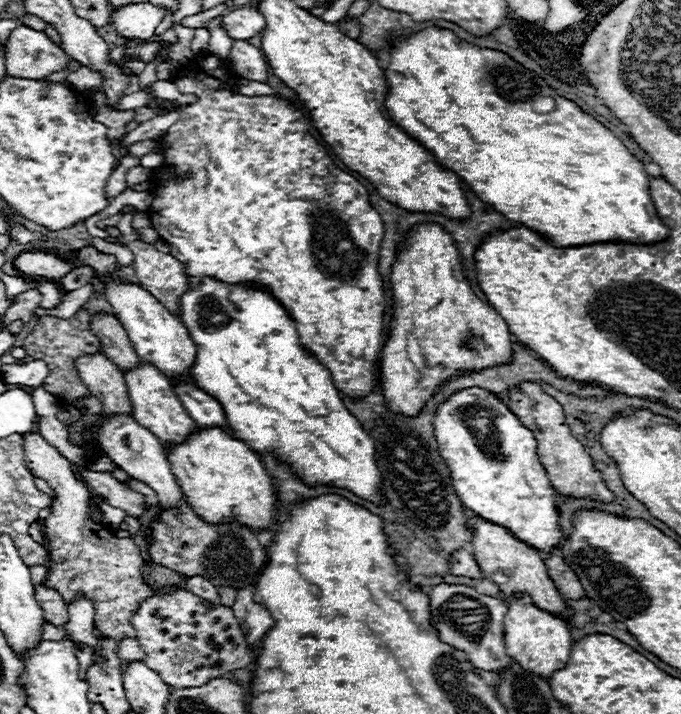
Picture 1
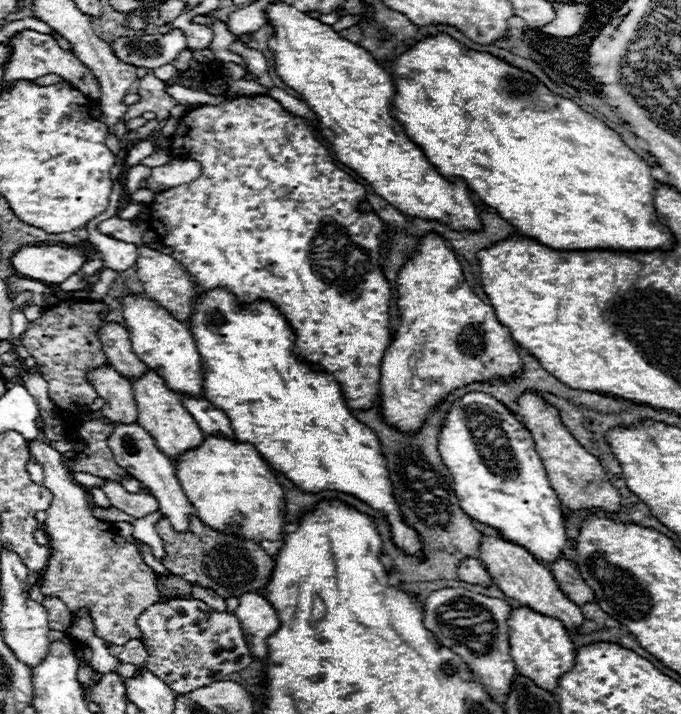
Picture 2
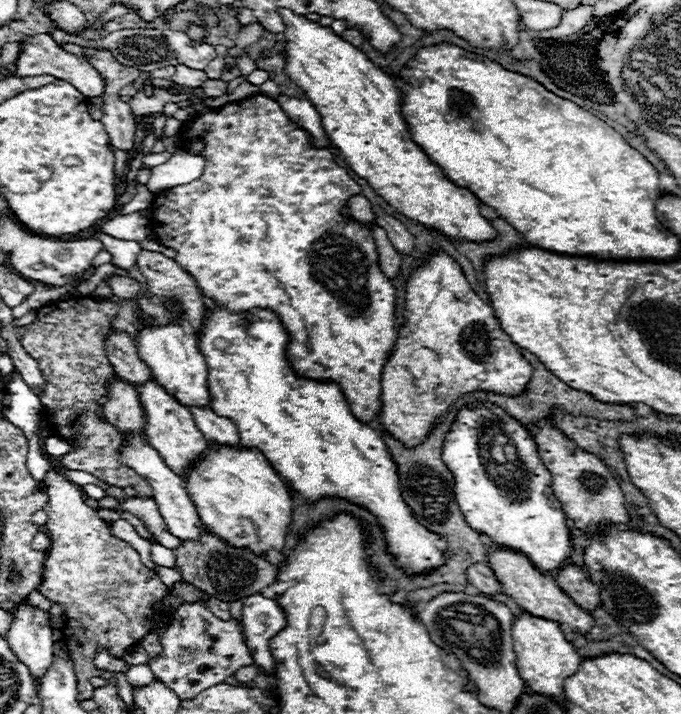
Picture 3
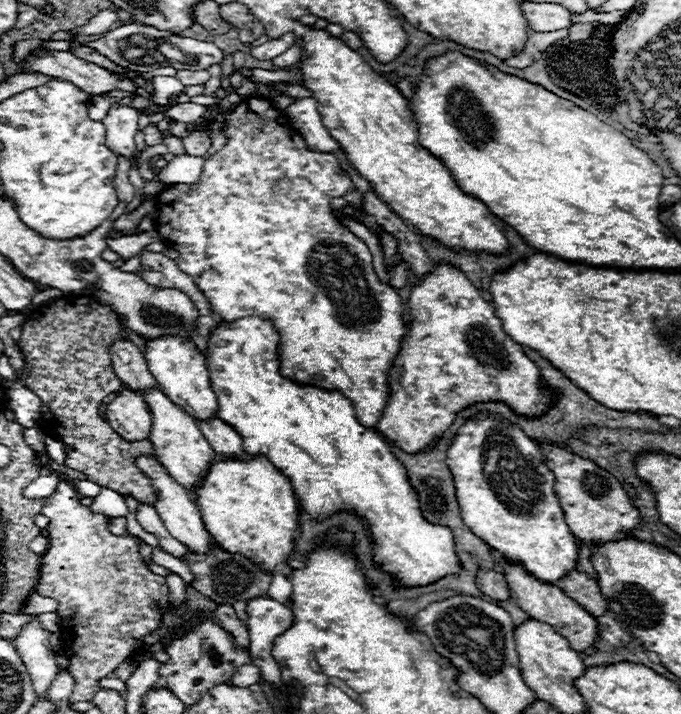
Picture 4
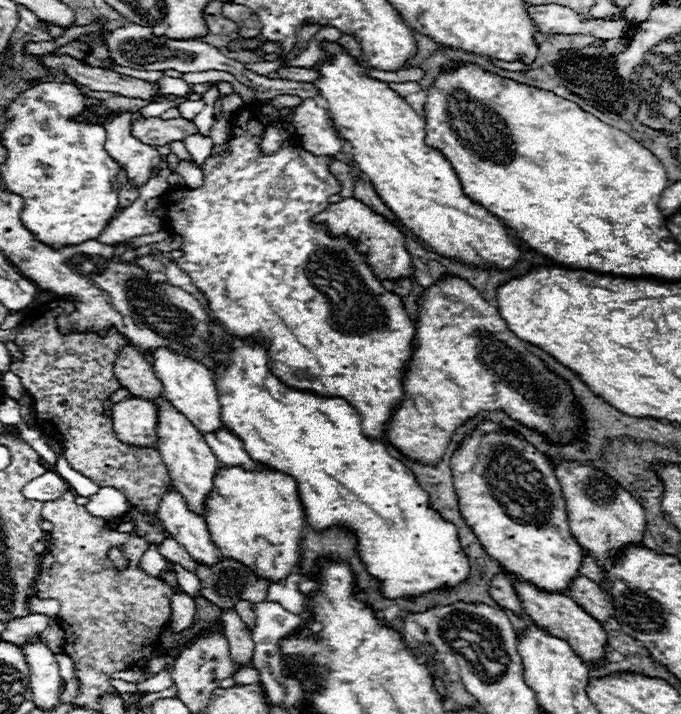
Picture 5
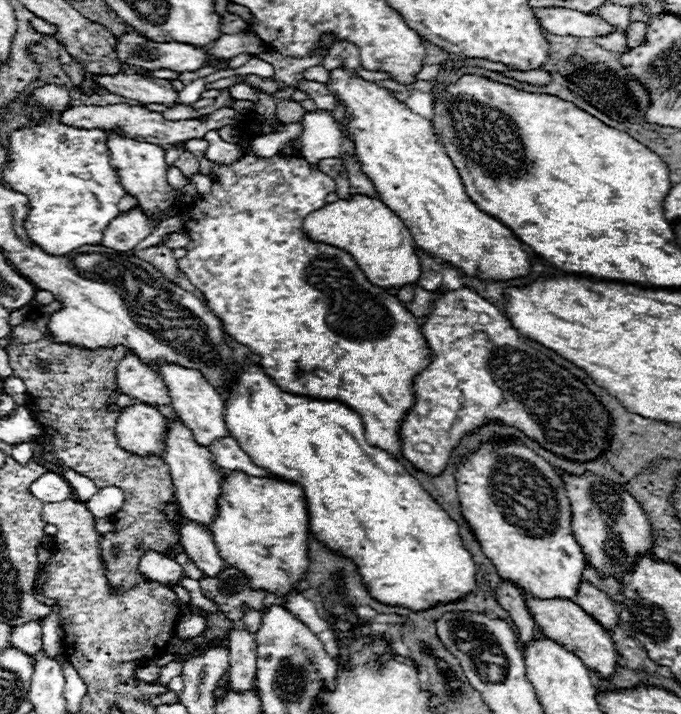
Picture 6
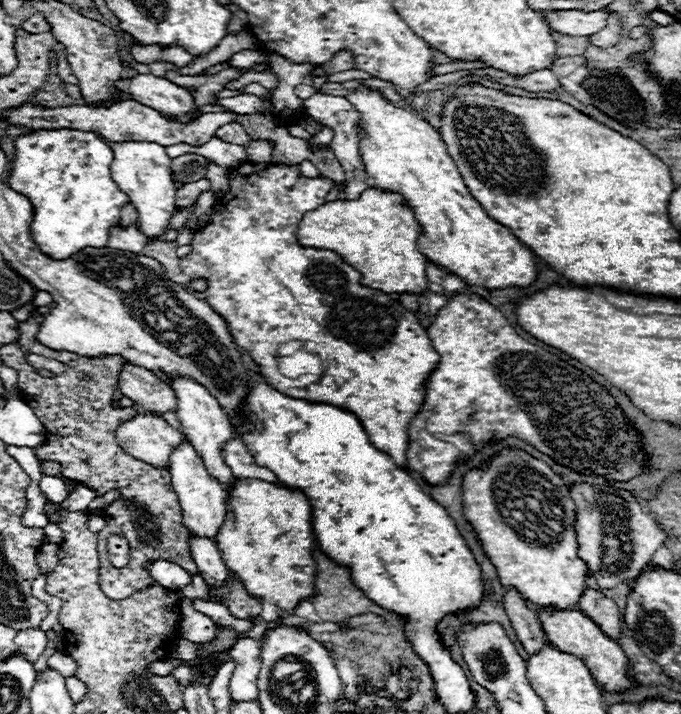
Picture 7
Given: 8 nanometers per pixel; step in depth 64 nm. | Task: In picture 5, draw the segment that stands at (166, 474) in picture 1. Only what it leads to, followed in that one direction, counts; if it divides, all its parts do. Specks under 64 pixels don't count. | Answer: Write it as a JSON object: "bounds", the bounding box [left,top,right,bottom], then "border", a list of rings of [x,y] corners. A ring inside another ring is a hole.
{"bounds":[158,488,218,564],"border":[[[170,488],[168,494],[162,498],[158,506],[158,518],[162,520],[164,528],[172,534],[186,552],[198,564],[216,564],[218,562],[218,548],[210,538],[208,526],[202,516],[188,510],[184,498],[178,494],[176,488]]]}

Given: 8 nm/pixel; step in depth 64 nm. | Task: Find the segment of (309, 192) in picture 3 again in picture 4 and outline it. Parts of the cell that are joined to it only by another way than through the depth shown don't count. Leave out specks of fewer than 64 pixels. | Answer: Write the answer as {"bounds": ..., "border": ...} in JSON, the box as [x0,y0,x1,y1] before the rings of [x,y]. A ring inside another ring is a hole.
{"bounds":[156,98,408,428],"border":[[[250,98],[244,100],[242,104],[238,104],[226,118],[226,130],[224,130],[228,142],[226,146],[222,146],[218,152],[214,152],[206,162],[204,162],[204,170],[200,176],[200,182],[196,184],[174,184],[168,186],[156,200],[158,200],[158,218],[156,218],[156,230],[174,244],[174,248],[180,252],[180,256],[176,258],[176,264],[190,276],[194,276],[194,284],[198,284],[198,288],[202,288],[202,292],[206,292],[206,298],[210,300],[212,310],[224,320],[224,322],[234,322],[246,316],[258,316],[262,320],[270,320],[272,326],[278,330],[280,334],[280,342],[278,342],[278,358],[280,358],[280,374],[290,378],[292,382],[298,382],[300,386],[314,386],[314,388],[322,388],[322,390],[336,390],[340,394],[344,394],[354,410],[356,416],[360,420],[362,426],[366,428],[376,428],[376,424],[382,418],[382,412],[388,404],[390,398],[390,386],[388,386],[388,374],[390,368],[394,366],[394,360],[402,348],[402,340],[408,334],[408,326],[402,320],[402,302],[400,296],[396,294],[396,290],[384,282],[380,282],[380,278],[374,272],[372,266],[372,254],[368,250],[368,246],[354,236],[346,226],[342,226],[330,206],[330,198],[334,196],[344,196],[346,190],[354,190],[354,184],[350,182],[350,178],[346,174],[340,172],[338,168],[338,160],[334,158],[334,154],[320,154],[320,152],[312,152],[308,150],[306,142],[302,140],[302,136],[288,124],[288,120],[284,118],[284,114],[280,110],[276,110],[268,100],[264,98]]]}

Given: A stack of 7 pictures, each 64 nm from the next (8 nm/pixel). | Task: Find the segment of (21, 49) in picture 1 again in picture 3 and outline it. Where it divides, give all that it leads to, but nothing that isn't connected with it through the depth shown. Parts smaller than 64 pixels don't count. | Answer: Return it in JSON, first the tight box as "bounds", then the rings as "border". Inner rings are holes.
{"bounds":[16,34,106,98],"border":[[[36,34],[36,36],[28,36],[22,42],[22,54],[16,62],[18,66],[18,74],[16,76],[40,76],[40,74],[50,74],[54,78],[66,80],[70,84],[74,84],[74,88],[78,88],[84,96],[94,98],[94,96],[102,96],[104,88],[106,88],[106,80],[102,78],[102,74],[92,68],[90,62],[86,62],[84,58],[78,58],[66,50],[62,50],[50,34]]]}

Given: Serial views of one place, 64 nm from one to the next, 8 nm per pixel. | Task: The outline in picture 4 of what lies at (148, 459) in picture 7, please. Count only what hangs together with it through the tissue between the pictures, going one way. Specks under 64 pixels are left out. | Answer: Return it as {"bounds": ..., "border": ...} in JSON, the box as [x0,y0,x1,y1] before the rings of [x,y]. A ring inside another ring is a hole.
{"bounds":[106,390,152,442],"border":[[[120,390],[120,396],[106,406],[106,420],[126,442],[148,440],[152,430],[152,412],[140,392]]]}

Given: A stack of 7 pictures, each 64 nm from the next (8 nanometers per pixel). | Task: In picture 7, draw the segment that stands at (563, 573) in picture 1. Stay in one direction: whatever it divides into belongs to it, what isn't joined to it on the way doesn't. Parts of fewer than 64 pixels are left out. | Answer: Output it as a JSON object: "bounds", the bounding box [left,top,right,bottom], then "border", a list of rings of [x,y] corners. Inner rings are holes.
{"bounds":[580,588,624,640],"border":[[[588,588],[580,598],[580,610],[590,620],[594,620],[594,624],[598,624],[598,628],[606,636],[610,636],[612,640],[620,638],[624,620],[622,620],[622,614],[620,614],[614,600],[606,598],[602,592],[596,592],[596,590]]]}

